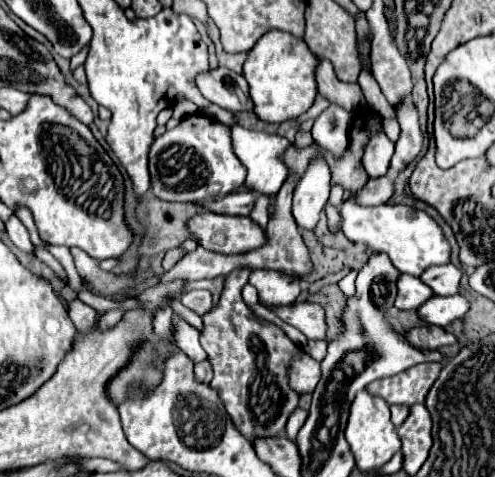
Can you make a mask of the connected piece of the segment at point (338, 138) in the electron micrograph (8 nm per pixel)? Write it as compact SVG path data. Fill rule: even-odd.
M328 106L314 122L312 136L316 142L328 150L332 156L338 154L338 158L346 152L350 142L350 114L340 106Z

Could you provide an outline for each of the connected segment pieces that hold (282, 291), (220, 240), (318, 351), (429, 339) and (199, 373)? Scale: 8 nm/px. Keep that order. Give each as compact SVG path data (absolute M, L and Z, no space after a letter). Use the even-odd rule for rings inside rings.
M258 268L258 272L250 274L250 284L258 288L260 300L268 304L292 304L300 294L298 276L286 276L286 272L270 272Z
M204 212L188 222L200 246L220 254L242 254L266 244L266 228L250 216L226 216Z
M308 340L308 344L304 346L304 352L310 354L316 362L322 362L327 354L327 342L324 340Z
M430 324L412 328L412 330L406 334L406 340L408 340L410 344L414 344L416 348L424 348L424 350L436 350L436 348L452 346L452 344L458 342L454 334L446 332L446 330L440 328L440 326L430 326Z
M206 360L206 362L196 364L196 366L194 366L194 376L196 376L196 380L198 380L198 382L208 384L208 382L212 380L212 366L210 366L210 362Z

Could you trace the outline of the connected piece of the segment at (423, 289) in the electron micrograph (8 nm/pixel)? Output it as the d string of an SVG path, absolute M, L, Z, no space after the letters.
M402 274L398 280L398 298L396 298L396 308L400 310L416 310L420 308L426 300L434 296L432 288L422 284L420 278L414 278L410 274Z

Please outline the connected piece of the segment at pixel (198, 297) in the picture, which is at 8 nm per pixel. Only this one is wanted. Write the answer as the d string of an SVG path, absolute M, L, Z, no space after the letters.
M191 290L182 295L181 302L195 313L204 316L212 308L212 292L210 290Z

